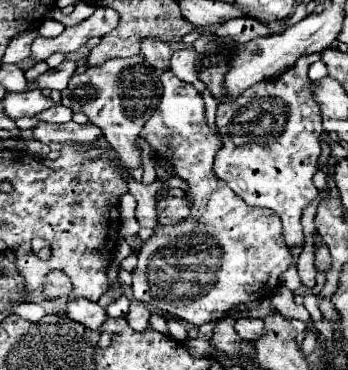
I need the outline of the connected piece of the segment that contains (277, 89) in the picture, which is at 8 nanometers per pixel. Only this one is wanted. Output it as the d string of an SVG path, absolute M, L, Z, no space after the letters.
M319 54L303 56L285 74L257 82L237 98L237 102L253 102L253 106L259 106L261 116L257 122L237 124L237 102L219 104L217 114L221 148L213 164L215 176L227 182L249 206L265 206L273 210L283 222L283 238L291 248L301 248L305 244L301 214L319 196L319 190L313 186L313 176L319 170L319 138L323 130L319 106L307 76L307 66L315 60L319 60Z

